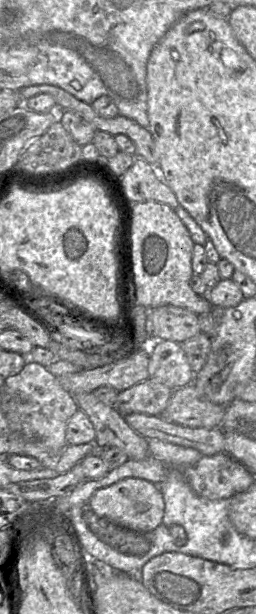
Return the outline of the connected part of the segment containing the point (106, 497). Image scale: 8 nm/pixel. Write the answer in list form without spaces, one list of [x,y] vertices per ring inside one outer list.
[[[125,478],[112,485],[98,489],[88,501],[88,508],[97,516],[139,533],[157,528],[164,515],[164,500],[159,485],[140,478]]]

